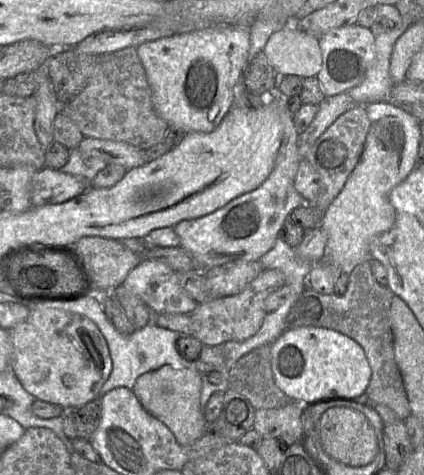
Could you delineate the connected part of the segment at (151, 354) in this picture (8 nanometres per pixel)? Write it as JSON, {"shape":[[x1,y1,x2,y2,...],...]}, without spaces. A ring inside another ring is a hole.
{"shape":[[95,293,76,300,52,302,50,307,63,309,87,317,96,324,104,336,112,360,112,371,102,386,98,399,101,399,107,392,117,387,126,387,132,390,139,376,149,371,159,369,164,365,169,365,175,369,191,367,192,361,187,361,178,352,176,346,180,335,178,332,159,327,155,324,147,324,140,329,135,329,135,331,129,335,121,334,108,320,103,309,102,300,99,295]]}

